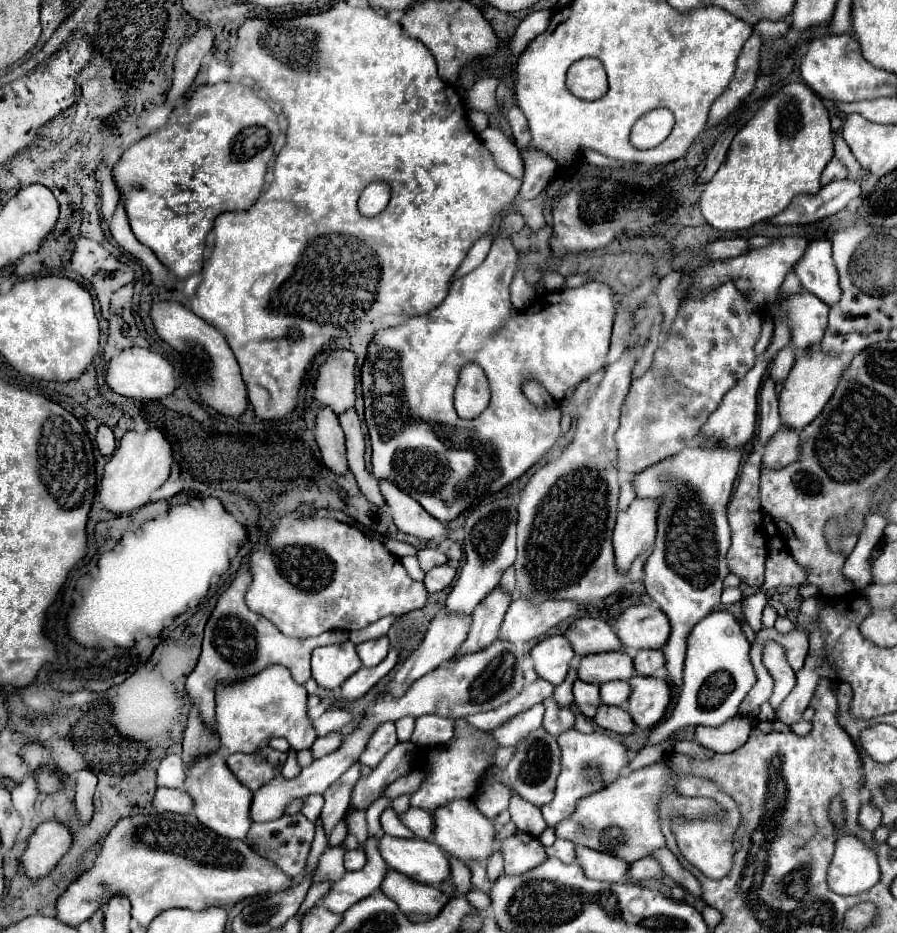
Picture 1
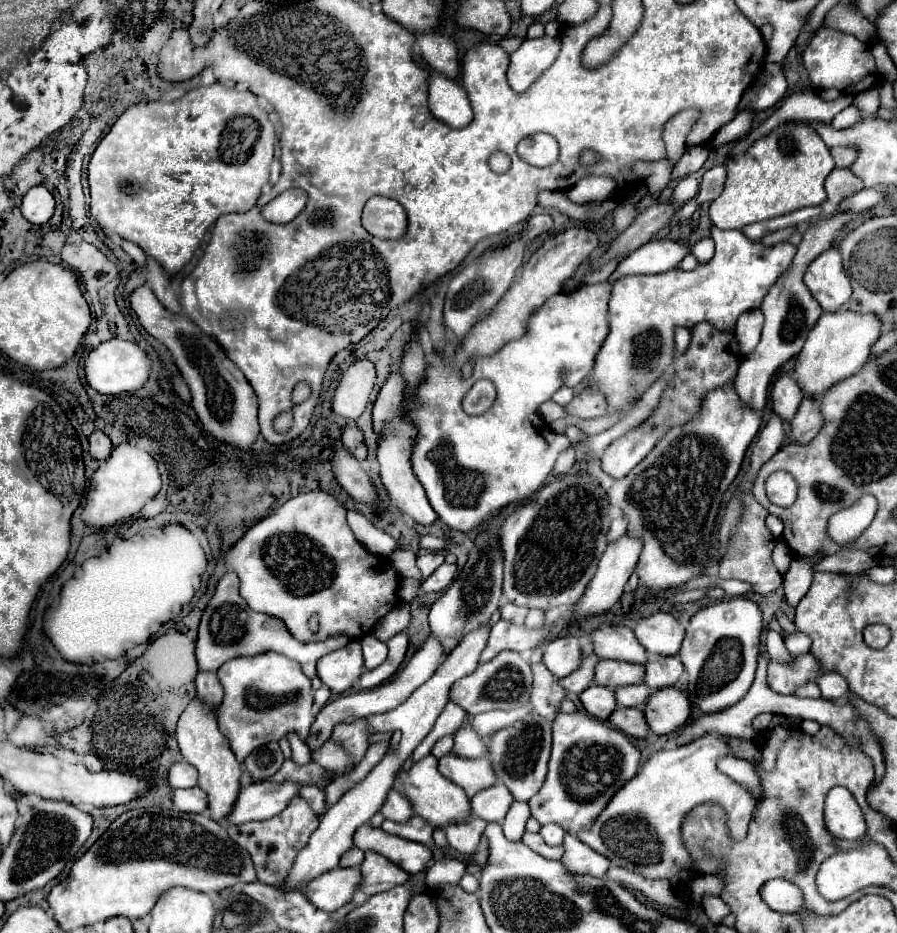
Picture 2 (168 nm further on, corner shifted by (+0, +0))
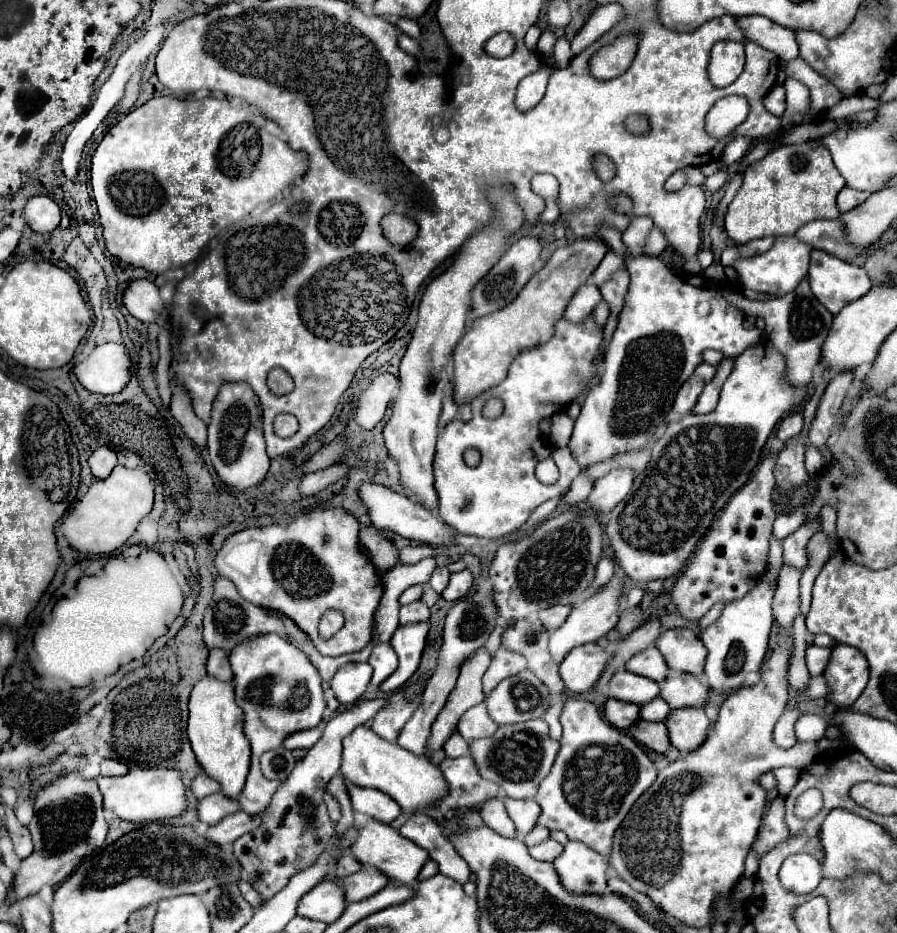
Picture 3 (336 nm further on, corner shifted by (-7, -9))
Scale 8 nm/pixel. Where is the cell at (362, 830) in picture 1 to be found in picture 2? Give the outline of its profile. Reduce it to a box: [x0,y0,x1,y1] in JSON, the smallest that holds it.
[360,853,412,897]

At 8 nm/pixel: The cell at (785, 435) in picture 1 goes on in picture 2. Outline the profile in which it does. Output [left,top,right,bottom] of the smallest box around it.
[788,399,822,445]

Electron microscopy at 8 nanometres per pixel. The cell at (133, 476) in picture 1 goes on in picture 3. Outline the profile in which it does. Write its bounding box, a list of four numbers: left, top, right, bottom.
[61,466,153,554]

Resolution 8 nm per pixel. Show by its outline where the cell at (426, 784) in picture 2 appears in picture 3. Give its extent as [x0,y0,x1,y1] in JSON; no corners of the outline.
[339,726,447,812]

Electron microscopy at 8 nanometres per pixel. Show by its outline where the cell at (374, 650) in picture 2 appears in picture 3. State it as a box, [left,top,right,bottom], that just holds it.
[369,644,397,686]

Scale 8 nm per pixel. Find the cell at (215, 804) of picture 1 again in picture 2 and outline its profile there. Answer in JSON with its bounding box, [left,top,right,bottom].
[176,699,242,823]

